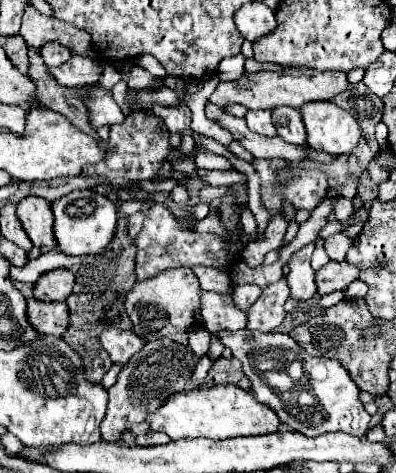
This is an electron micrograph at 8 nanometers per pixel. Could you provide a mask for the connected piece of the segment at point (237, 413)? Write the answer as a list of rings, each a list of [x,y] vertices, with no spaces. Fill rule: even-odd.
[[[211,386],[211,388],[193,388],[187,392],[177,392],[169,396],[155,412],[147,414],[149,430],[163,432],[171,440],[181,438],[211,438],[225,440],[233,436],[257,436],[277,432],[279,418],[275,412],[253,400],[253,396],[237,386]]]

